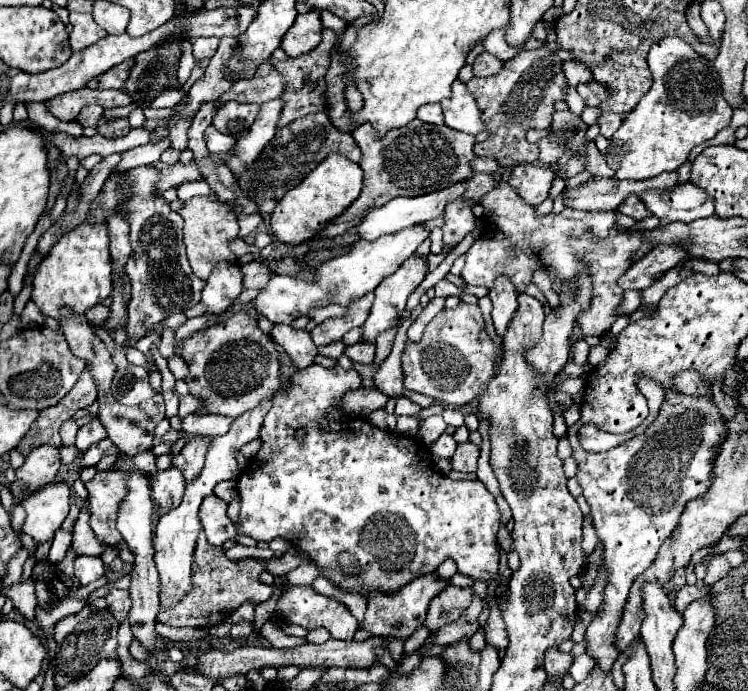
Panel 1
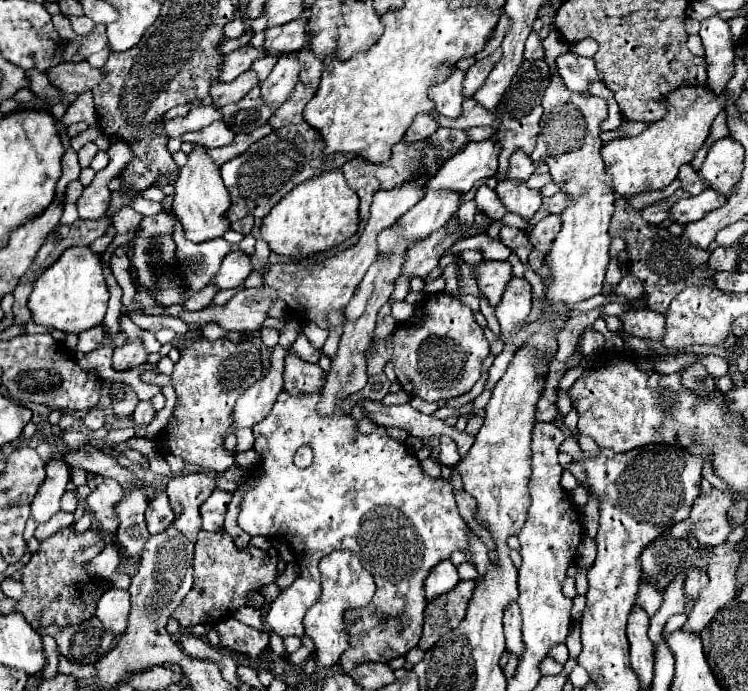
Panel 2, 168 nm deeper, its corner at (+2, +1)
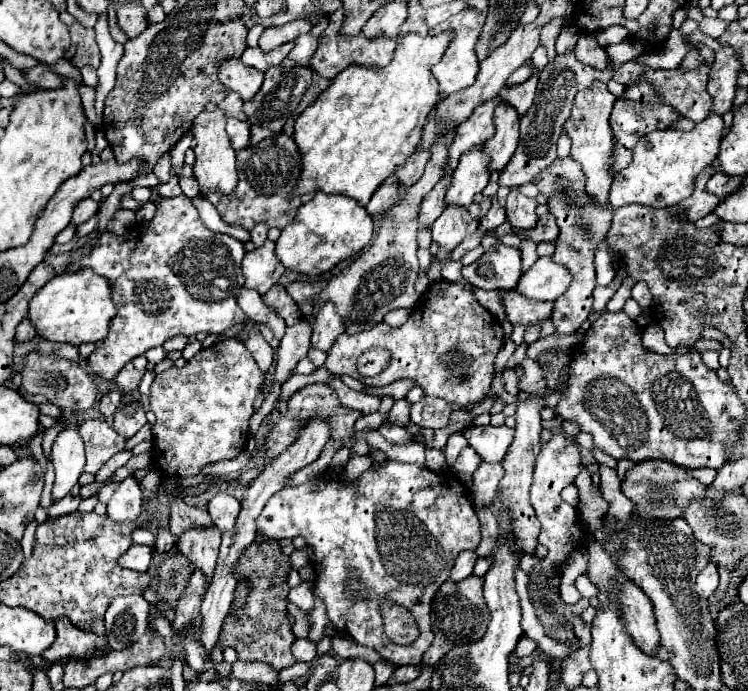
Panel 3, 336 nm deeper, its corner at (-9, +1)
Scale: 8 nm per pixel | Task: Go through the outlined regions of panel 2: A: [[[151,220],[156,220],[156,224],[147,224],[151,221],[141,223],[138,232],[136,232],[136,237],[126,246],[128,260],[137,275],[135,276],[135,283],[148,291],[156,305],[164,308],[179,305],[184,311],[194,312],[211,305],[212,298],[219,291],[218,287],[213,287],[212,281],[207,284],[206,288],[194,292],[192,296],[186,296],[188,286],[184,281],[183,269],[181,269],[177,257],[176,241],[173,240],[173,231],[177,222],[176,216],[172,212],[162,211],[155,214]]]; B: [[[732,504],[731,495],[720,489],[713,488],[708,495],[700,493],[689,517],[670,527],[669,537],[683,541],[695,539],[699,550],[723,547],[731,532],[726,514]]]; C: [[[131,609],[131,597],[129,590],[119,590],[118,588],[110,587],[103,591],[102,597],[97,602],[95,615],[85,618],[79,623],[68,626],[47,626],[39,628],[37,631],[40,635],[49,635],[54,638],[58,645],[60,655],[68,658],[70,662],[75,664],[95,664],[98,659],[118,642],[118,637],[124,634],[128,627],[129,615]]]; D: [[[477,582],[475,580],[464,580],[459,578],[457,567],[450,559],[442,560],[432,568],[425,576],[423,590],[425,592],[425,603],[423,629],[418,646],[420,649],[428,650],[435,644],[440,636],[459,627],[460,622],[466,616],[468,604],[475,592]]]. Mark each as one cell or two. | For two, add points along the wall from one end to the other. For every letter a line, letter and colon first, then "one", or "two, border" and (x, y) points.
A: one
B: one
C: two, border (95, 614), (100, 622), (117, 637)
D: two, border (460, 579), (452, 589), (440, 594), (427, 603)

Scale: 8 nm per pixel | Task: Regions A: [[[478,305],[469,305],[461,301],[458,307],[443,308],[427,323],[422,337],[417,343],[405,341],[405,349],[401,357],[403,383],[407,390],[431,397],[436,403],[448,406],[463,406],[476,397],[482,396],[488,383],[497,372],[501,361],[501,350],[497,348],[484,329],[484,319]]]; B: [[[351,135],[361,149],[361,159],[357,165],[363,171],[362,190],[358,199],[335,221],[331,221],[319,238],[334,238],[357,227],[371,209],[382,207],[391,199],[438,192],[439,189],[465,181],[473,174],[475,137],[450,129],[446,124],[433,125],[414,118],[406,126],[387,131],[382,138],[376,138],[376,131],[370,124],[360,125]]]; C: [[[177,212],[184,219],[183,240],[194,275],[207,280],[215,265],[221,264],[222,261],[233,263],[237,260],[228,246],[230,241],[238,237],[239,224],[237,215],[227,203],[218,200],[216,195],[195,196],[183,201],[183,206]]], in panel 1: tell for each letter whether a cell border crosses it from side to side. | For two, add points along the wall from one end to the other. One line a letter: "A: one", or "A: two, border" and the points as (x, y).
A: one
B: one
C: one

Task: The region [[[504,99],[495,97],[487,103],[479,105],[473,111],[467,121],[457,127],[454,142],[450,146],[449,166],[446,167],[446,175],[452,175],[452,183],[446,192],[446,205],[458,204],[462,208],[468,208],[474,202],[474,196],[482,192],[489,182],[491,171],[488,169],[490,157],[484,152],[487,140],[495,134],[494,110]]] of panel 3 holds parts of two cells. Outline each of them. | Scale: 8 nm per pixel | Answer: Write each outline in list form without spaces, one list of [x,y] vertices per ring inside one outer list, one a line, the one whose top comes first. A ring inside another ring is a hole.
[[[495,97],[479,105],[472,116],[463,125],[457,127],[455,140],[448,150],[450,163],[446,167],[446,175],[452,175],[463,152],[475,146],[486,145],[487,140],[493,137],[495,134],[494,110],[503,103],[504,99]]]
[[[484,145],[463,152],[452,171],[452,183],[445,196],[446,205],[458,204],[468,208],[474,202],[473,197],[482,192],[489,182],[489,164],[490,157],[484,152]]]

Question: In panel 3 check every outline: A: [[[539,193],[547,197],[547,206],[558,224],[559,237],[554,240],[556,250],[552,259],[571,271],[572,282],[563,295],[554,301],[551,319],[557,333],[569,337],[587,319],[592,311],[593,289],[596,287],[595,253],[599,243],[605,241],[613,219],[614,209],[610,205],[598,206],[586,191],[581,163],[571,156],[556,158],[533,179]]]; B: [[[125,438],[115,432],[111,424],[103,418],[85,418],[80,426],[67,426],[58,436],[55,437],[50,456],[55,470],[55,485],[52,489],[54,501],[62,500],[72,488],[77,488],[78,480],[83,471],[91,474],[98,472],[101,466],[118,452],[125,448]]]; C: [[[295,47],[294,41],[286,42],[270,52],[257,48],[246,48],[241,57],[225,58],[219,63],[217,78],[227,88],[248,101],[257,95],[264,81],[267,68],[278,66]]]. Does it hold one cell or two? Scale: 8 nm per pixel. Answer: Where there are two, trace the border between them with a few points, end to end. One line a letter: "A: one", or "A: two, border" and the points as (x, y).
A: one
B: two, border (78, 426), (85, 454), (84, 470)
C: two, border (240, 57), (246, 65), (251, 65), (263, 73)

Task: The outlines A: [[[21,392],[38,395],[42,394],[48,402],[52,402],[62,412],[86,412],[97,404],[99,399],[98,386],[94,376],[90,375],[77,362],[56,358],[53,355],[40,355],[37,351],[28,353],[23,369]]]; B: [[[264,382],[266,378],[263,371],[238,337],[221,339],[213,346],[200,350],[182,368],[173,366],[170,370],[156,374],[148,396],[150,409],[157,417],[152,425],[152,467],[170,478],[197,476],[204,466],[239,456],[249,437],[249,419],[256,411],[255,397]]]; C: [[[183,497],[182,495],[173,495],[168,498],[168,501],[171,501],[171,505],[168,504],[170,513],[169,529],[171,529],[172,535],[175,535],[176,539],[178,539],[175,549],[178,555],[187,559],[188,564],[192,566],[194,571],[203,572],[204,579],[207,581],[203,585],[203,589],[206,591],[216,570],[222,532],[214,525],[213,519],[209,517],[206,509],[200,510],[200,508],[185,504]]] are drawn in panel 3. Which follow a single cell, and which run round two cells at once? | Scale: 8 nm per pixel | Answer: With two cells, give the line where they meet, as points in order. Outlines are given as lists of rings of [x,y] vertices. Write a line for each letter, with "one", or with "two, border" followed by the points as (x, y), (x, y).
A: one
B: one
C: two, border (214, 525), (192, 528), (178, 539)

